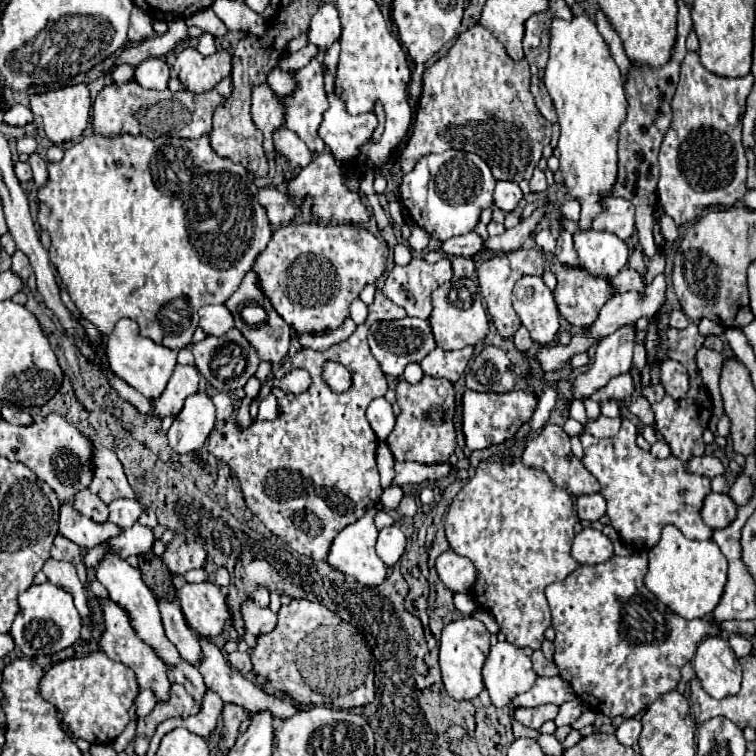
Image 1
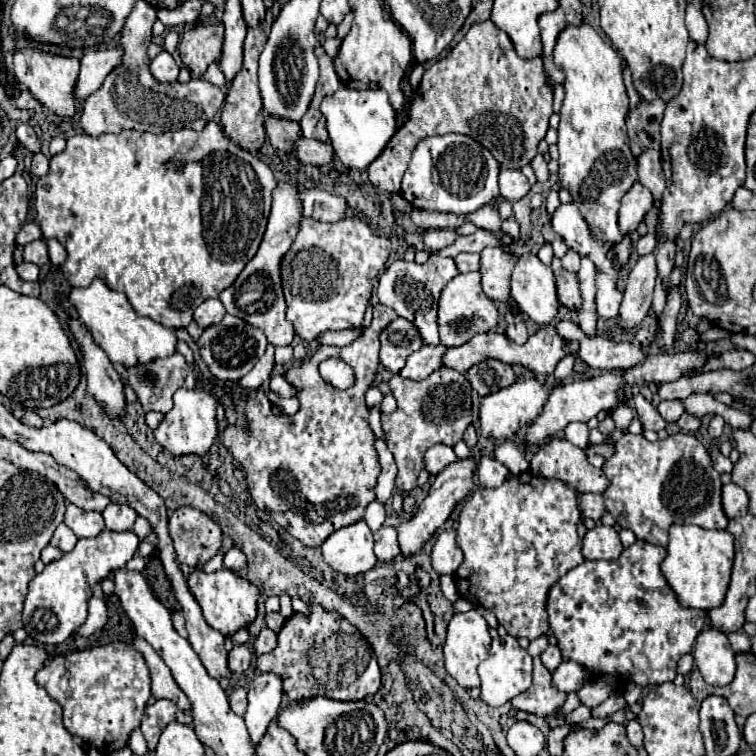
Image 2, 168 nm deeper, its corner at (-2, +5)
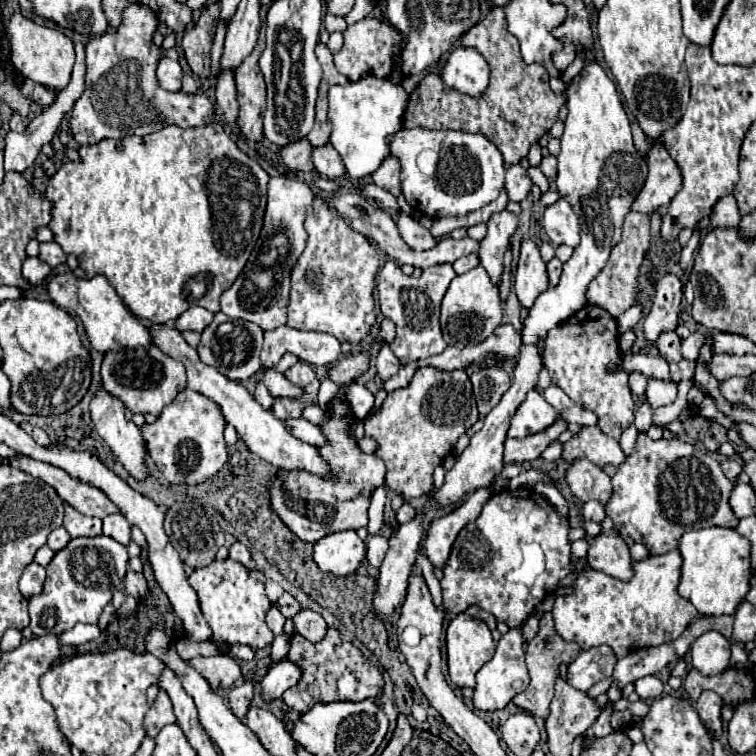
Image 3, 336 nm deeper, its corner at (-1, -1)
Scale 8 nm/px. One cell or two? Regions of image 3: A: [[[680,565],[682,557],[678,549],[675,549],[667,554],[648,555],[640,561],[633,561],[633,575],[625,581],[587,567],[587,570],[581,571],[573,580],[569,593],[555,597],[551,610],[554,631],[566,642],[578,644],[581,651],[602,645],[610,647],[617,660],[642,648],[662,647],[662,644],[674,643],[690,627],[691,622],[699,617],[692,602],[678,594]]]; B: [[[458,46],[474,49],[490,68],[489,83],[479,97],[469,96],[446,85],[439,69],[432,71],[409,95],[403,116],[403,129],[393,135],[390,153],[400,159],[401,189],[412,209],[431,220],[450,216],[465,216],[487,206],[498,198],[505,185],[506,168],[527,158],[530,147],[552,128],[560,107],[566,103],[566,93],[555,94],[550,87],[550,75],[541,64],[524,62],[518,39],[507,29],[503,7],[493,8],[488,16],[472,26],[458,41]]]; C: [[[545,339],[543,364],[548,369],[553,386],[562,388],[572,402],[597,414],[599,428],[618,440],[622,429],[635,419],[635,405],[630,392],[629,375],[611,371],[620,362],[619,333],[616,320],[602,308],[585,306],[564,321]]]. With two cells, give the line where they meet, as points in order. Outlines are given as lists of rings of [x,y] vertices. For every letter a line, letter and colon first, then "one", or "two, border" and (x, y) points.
A: one
B: two, border (403, 129), (417, 126), (425, 129), (451, 129), (481, 134), (497, 149), (506, 167)
C: one

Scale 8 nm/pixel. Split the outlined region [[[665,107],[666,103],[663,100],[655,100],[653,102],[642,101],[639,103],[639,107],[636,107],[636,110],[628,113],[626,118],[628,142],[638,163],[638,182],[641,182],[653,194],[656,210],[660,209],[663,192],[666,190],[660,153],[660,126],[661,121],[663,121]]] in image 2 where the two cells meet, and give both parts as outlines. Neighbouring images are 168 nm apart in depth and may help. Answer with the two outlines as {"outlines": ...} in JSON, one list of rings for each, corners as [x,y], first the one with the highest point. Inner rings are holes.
{"outlines":[[[[663,100],[642,101],[626,118],[628,142],[635,157],[644,149],[660,151],[660,126],[666,103]]],[[[644,149],[636,157],[638,163],[638,182],[641,182],[654,196],[654,207],[659,210],[666,182],[661,162],[661,153],[654,149]]]]}

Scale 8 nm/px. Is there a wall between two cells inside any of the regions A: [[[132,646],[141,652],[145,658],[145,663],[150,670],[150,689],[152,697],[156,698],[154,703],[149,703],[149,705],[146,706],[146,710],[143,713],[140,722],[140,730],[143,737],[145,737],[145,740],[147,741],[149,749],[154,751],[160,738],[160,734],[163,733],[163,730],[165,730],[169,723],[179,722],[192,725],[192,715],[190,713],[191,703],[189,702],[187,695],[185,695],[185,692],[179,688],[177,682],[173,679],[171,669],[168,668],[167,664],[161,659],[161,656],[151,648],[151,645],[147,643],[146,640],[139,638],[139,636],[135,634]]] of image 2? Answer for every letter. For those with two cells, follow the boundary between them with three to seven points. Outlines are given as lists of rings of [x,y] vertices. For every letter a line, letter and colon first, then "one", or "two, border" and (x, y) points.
A: two, border (156, 699), (170, 699), (182, 710), (189, 711)

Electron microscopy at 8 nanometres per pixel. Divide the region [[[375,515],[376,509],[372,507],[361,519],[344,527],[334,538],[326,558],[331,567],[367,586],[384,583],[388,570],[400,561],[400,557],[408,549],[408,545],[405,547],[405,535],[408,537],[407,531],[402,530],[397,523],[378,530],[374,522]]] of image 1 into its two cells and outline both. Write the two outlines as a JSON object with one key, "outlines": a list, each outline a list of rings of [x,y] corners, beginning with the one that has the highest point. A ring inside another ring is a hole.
{"outlines":[[[[375,507],[361,517],[355,523],[350,523],[344,527],[334,538],[331,544],[327,563],[350,578],[355,578],[358,583],[367,586],[376,586],[384,583],[388,575],[388,565],[386,565],[377,555],[376,543],[379,530],[375,525],[374,518],[376,515]]],[[[397,523],[379,530],[376,543],[377,555],[388,565],[389,569],[395,566],[400,561],[400,557],[407,552],[408,545],[405,547],[405,535],[408,537],[407,531],[402,530]]]]}

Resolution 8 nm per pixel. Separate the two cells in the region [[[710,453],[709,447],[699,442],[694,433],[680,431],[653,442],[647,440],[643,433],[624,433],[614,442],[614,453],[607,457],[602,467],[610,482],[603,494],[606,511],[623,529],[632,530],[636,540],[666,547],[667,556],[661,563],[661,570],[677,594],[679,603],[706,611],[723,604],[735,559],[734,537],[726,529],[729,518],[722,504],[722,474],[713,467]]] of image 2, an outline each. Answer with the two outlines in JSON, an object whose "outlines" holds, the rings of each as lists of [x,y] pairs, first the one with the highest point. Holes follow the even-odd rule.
{"outlines":[[[[682,431],[667,436],[663,440],[649,441],[643,433],[624,433],[614,442],[614,453],[607,457],[602,469],[610,486],[603,496],[605,509],[623,529],[632,530],[636,540],[649,542],[655,546],[668,546],[668,534],[672,524],[696,525],[706,529],[726,529],[729,518],[722,504],[721,475],[713,467],[711,451],[697,440],[694,433]]],[[[672,524],[667,556],[661,570],[679,603],[687,608],[709,611],[723,604],[735,559],[734,537],[727,529],[706,529],[696,525]]]]}

